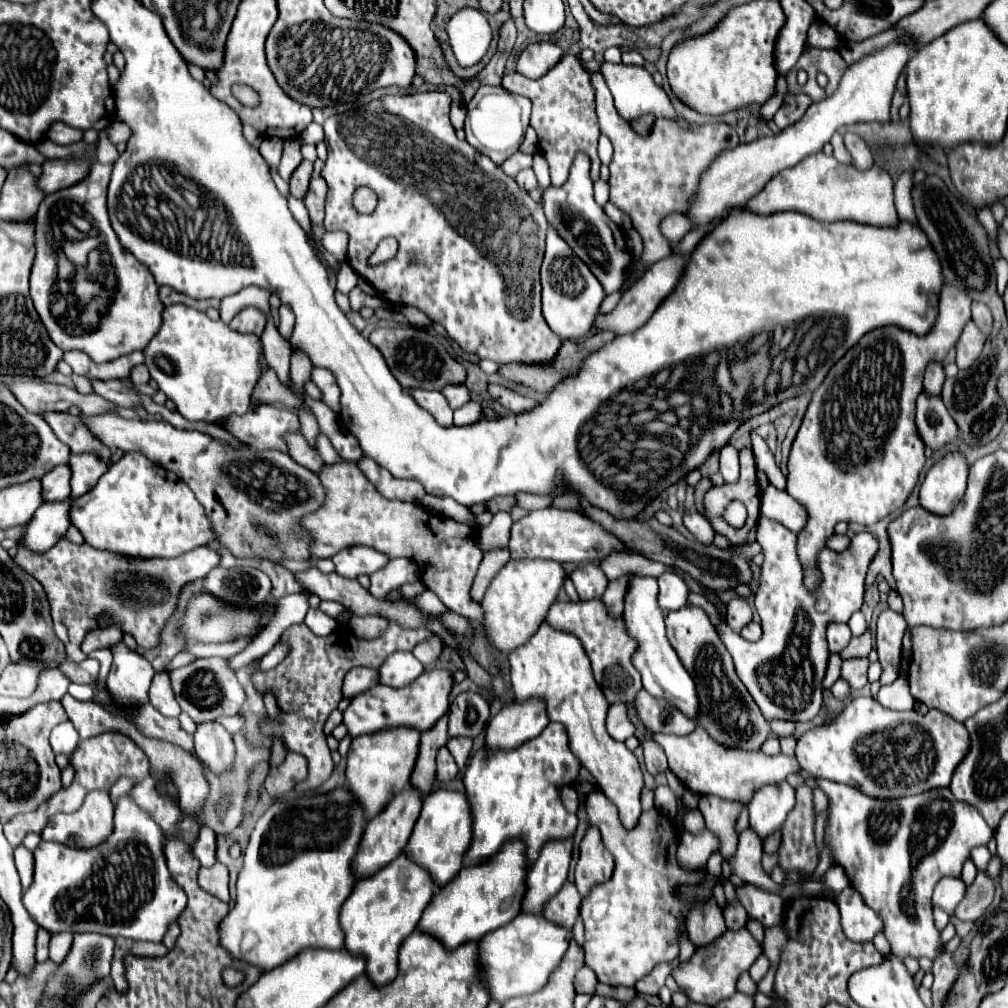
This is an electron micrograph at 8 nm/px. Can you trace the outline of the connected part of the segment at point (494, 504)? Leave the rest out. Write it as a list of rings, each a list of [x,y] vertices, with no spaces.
[[[499,496],[499,498],[493,498],[491,502],[487,502],[487,510],[489,512],[497,512],[497,510],[505,510],[505,512],[511,512],[511,508],[515,506],[515,498],[513,496]]]

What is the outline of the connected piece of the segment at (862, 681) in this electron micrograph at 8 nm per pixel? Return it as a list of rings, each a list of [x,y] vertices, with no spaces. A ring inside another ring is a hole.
[[[867,658],[845,660],[841,668],[841,676],[851,684],[853,690],[859,690],[867,684],[867,666],[869,666]]]

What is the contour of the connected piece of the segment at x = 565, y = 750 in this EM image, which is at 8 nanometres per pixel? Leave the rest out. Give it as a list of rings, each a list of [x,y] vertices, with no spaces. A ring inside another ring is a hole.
[[[551,722],[537,738],[521,744],[515,750],[493,752],[481,748],[475,752],[463,778],[473,816],[473,842],[463,854],[463,866],[485,862],[489,856],[497,854],[505,842],[521,840],[525,844],[527,868],[531,868],[545,842],[573,836],[577,816],[565,810],[559,798],[559,782],[575,782],[581,766],[569,750],[565,728],[555,722]],[[559,772],[565,772],[561,774],[565,780],[551,780]]]

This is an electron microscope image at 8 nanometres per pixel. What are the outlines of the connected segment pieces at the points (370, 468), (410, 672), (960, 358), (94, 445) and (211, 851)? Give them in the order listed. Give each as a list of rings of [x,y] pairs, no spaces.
[[[363,456],[357,462],[359,470],[365,474],[365,478],[389,500],[407,500],[407,502],[421,502],[427,494],[423,486],[415,480],[399,480],[393,478],[387,470],[381,470],[379,464],[375,464],[373,458]]]
[[[395,652],[379,668],[379,674],[381,674],[379,682],[395,688],[407,686],[417,676],[421,676],[423,670],[425,670],[423,664],[411,652]]]
[[[969,320],[967,326],[963,328],[961,338],[955,344],[955,348],[957,348],[957,366],[959,368],[971,366],[979,358],[979,354],[983,350],[983,344],[985,344],[985,334],[975,326],[973,320]]]
[[[43,412],[43,420],[51,426],[51,430],[57,434],[59,440],[63,440],[73,454],[97,454],[107,464],[111,464],[111,450],[83,426],[81,416],[75,416],[71,412]]]
[[[201,826],[197,840],[193,842],[193,854],[201,866],[215,864],[215,832],[209,826]]]

